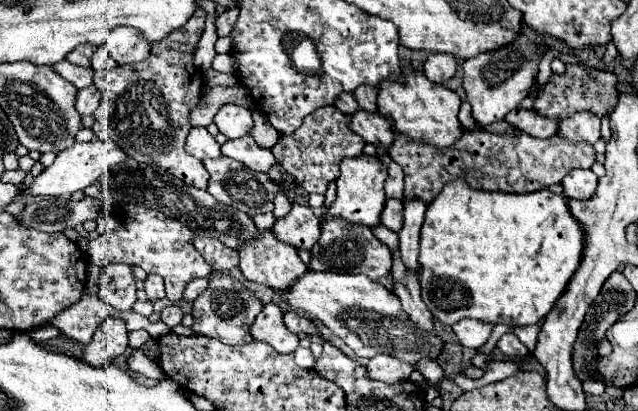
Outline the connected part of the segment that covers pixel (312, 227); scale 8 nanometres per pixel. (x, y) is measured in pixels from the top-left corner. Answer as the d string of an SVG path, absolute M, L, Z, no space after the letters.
M295 183L285 193L292 203L292 210L286 216L274 220L272 232L284 244L294 244L296 248L310 250L320 238L320 218L314 214L314 210L310 206L300 206L300 204L294 203L296 188Z

